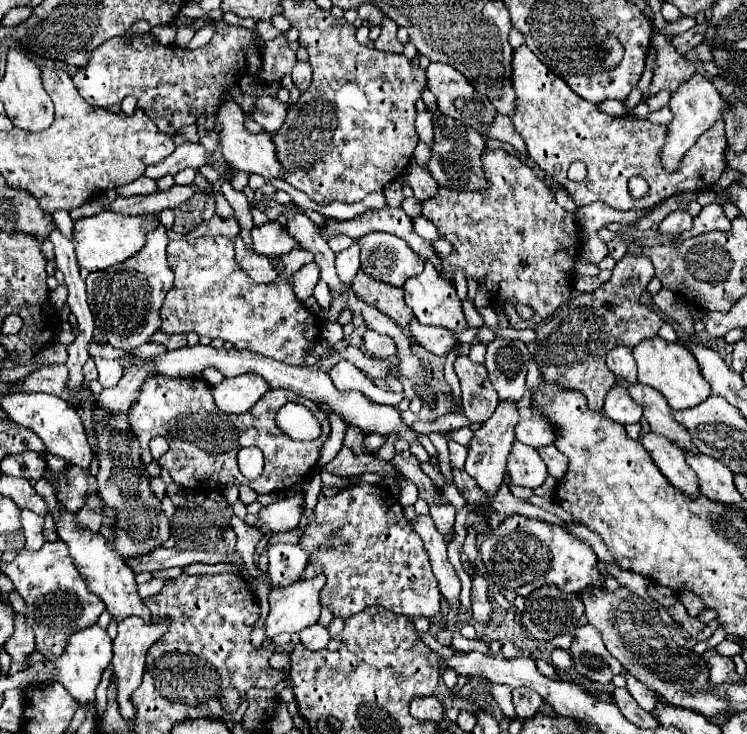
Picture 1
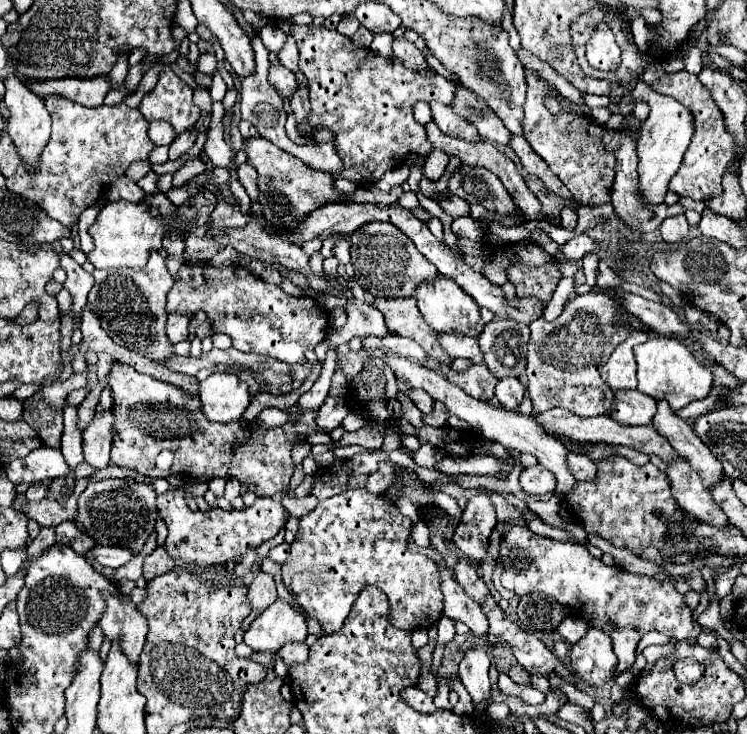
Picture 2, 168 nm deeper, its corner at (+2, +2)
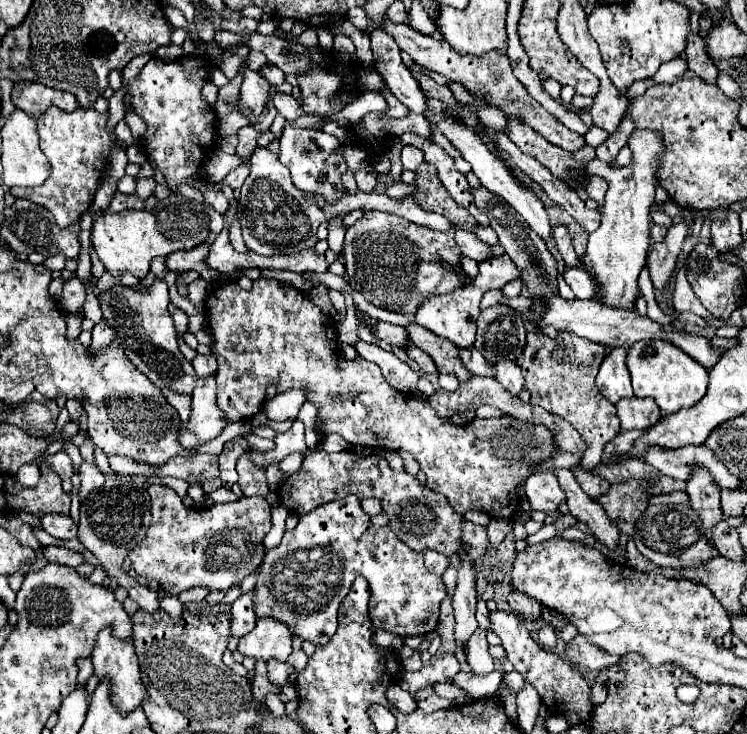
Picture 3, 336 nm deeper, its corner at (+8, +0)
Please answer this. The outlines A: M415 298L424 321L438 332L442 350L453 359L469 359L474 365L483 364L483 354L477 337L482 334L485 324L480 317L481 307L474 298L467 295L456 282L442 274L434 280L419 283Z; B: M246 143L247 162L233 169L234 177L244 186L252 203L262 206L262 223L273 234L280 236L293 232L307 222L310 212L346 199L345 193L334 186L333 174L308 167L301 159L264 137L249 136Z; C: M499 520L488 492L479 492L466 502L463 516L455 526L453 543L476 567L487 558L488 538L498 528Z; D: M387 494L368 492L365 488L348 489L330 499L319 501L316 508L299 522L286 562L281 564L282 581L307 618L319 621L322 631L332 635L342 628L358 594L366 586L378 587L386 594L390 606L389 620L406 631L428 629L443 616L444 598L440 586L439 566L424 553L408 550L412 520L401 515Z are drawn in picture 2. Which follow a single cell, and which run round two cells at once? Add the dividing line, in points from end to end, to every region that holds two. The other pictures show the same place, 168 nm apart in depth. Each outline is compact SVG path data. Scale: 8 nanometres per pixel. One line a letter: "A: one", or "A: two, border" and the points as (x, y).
A: two, border (439, 334), (453, 331), (476, 338)
B: two, border (247, 162), (256, 171), (256, 202)
C: one
D: one

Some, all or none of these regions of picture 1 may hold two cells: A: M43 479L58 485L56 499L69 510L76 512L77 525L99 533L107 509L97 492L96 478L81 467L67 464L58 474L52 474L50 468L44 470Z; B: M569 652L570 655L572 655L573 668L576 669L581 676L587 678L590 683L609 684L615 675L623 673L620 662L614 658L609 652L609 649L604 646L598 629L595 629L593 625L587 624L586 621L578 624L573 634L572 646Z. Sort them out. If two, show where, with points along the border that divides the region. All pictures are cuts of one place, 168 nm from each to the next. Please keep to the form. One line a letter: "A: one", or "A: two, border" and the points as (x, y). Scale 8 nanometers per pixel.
A: two, border (96, 492), (93, 491), (86, 498), (83, 507), (76, 512)
B: one

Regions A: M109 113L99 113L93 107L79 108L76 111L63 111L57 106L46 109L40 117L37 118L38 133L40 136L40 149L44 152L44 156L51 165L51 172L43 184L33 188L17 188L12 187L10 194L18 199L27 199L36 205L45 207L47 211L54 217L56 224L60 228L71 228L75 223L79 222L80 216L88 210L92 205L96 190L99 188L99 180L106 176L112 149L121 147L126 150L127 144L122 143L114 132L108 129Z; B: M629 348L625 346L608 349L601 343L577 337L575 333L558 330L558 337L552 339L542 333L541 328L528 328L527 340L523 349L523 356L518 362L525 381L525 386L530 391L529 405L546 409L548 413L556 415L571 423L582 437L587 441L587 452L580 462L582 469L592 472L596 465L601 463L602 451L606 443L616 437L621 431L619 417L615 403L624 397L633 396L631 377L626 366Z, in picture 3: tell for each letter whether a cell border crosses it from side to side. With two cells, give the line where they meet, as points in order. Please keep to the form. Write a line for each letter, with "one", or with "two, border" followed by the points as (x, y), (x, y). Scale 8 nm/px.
A: one
B: two, border (608, 349), (601, 360), (594, 384), (614, 404)

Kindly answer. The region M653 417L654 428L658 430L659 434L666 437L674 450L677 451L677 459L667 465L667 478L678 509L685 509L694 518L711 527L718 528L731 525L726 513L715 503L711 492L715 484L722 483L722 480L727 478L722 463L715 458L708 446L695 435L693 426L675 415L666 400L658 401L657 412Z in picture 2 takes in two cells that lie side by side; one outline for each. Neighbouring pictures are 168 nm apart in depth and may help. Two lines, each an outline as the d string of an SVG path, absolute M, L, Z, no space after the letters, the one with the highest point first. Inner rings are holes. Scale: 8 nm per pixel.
M666 400L658 401L657 412L653 417L654 428L668 439L674 450L677 451L677 456L688 461L702 480L705 489L712 490L715 484L726 480L727 476L723 471L722 463L695 435L693 426L675 415Z
M683 457L667 465L667 478L678 509L685 509L694 518L711 527L731 525L726 513L715 503L711 490L705 489L702 480Z

